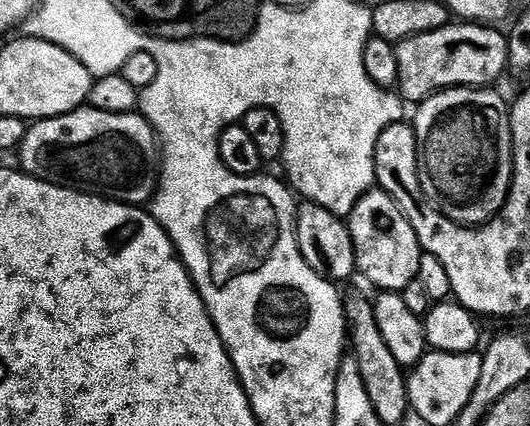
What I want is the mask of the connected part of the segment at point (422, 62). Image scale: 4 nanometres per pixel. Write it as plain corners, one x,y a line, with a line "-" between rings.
463,20
433,32
421,32
398,43
395,46
399,65
398,93
408,103
418,104
430,94
436,94
438,90
449,90
453,86
494,87
495,81
509,70
511,60
508,35
499,30
502,29

